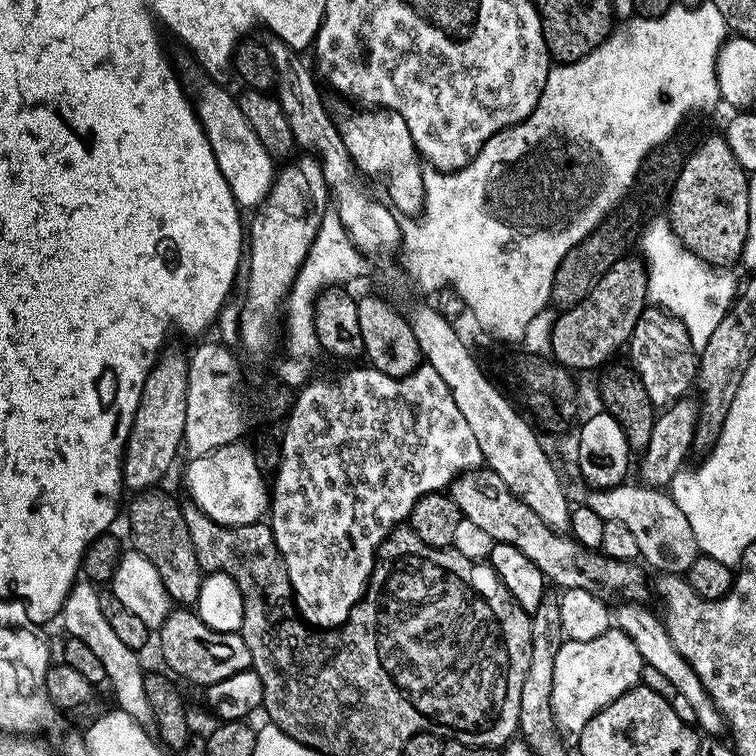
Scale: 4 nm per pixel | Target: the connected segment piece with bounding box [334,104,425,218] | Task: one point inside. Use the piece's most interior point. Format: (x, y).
(380, 143)

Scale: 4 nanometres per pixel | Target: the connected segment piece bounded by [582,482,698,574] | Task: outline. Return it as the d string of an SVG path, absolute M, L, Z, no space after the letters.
M625 482L617 488L585 491L583 507L594 510L594 514L605 521L623 522L638 541L640 560L649 569L657 568L655 571L660 574L687 573L688 567L696 561L698 549L690 522L686 522L686 514L678 510L667 491L647 487L640 482L632 483Z

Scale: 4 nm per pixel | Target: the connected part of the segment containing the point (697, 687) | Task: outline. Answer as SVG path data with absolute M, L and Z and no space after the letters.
M625 601L621 605L614 612L615 625L634 642L634 646L637 647L639 654L642 655L645 665L661 671L673 683L674 688L682 694L683 698L688 699L690 706L694 709L695 723L705 735L721 735L724 730L723 716L714 706L713 700L709 698L708 692L702 686L702 682L695 674L693 668L678 654L677 648L670 642L669 634L661 617L657 613L655 615L646 608L648 607L647 605L640 602Z

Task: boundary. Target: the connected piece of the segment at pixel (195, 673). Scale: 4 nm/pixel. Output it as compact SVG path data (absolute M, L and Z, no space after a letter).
M173 610L166 622L158 630L160 636L160 656L164 664L176 676L189 680L192 684L217 684L239 672L251 669L252 655L239 632L219 632L210 630L206 622L192 610Z

